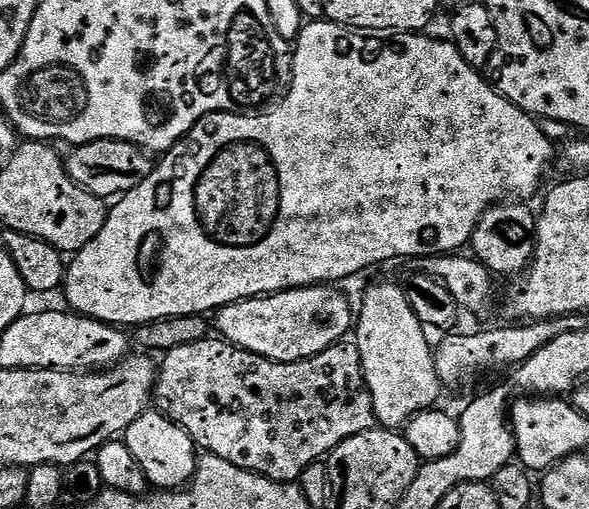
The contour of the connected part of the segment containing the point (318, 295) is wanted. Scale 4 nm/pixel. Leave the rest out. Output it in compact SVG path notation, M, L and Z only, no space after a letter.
M311 286L309 288L290 288L286 292L275 292L264 296L255 296L253 300L241 300L230 304L227 308L219 308L218 328L221 339L229 344L235 344L238 348L248 350L252 354L260 354L269 360L275 360L281 364L288 362L300 362L328 350L334 344L343 343L346 336L351 335L356 324L355 309L350 309L346 296L337 292L334 286Z

